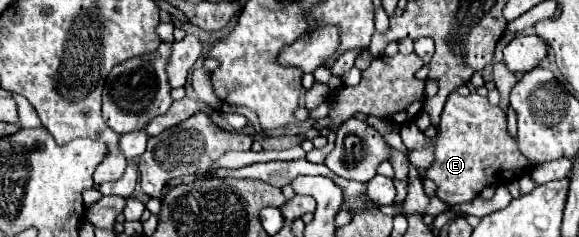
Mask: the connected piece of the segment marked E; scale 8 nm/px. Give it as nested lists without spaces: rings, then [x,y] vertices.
[[[452,92],[448,96],[440,116],[440,130],[434,138],[422,134],[416,124],[404,124],[400,136],[410,152],[420,148],[434,150],[434,162],[422,172],[422,178],[432,180],[436,184],[436,196],[450,206],[472,202],[486,186],[510,184],[532,168],[528,158],[520,154],[516,138],[508,132],[506,112],[500,106],[492,106],[486,96],[476,92],[468,96]]]

